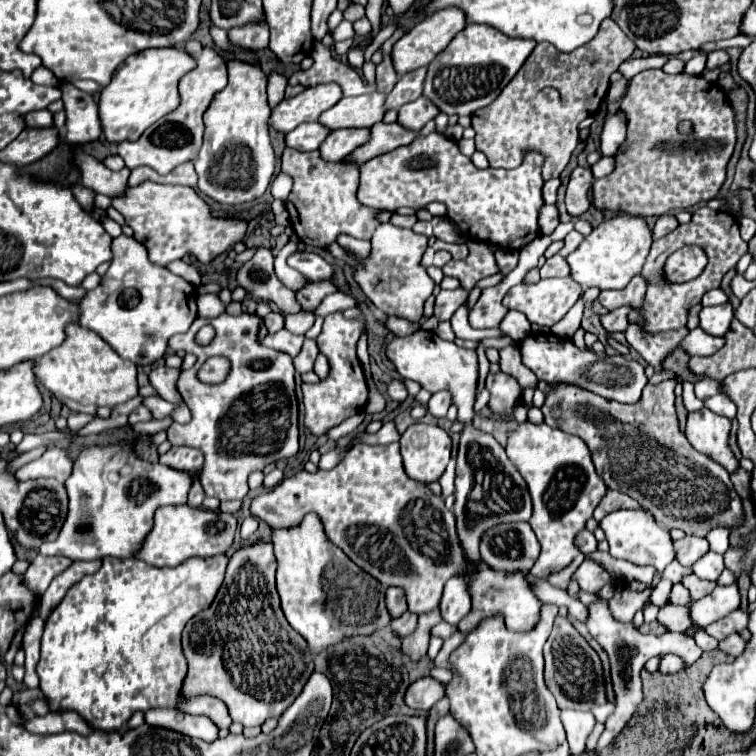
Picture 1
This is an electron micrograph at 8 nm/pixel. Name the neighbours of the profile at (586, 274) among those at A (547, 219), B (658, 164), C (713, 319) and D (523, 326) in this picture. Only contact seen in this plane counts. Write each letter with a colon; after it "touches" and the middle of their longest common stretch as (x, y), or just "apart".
A: apart
B: touches (630, 214)
C: apart
D: apart

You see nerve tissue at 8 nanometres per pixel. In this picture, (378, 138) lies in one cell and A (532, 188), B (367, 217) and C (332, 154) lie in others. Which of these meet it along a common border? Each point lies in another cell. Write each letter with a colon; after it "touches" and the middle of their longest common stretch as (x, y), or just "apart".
A: touches (390, 151)
B: touches (350, 164)
C: touches (358, 147)

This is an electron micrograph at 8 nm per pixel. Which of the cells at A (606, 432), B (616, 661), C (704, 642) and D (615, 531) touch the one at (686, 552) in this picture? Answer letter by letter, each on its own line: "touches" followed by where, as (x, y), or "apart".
A: touches (694, 535)
B: apart
C: apart
D: touches (673, 550)

